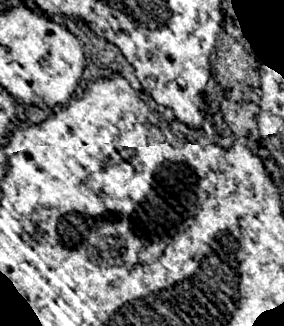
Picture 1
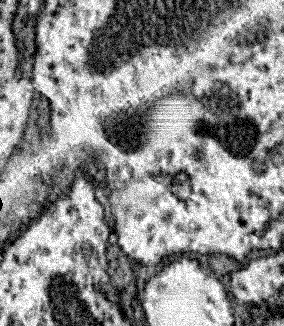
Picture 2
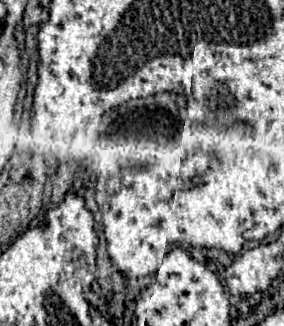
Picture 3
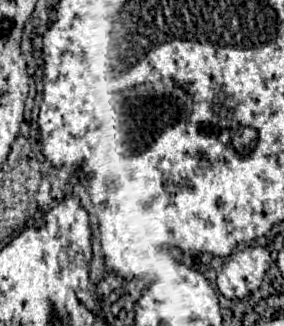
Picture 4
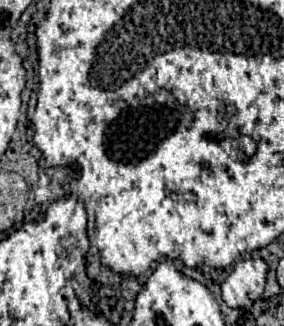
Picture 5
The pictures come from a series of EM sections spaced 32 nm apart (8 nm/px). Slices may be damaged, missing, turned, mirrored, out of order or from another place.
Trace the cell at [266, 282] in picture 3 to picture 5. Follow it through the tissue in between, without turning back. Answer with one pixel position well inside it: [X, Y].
[246, 285]

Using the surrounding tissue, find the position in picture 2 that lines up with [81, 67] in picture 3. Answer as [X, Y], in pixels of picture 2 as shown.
[75, 56]

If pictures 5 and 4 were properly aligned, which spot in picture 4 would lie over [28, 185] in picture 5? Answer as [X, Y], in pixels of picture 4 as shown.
[30, 193]

